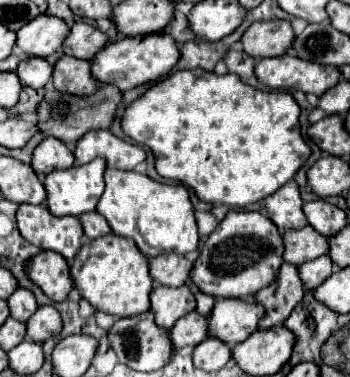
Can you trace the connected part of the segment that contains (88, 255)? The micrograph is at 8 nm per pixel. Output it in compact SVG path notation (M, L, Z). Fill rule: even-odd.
M107 234L83 244L71 262L69 272L75 290L99 312L125 318L149 310L149 290L153 288L153 280L149 276L147 258L141 256L139 248L129 238Z

